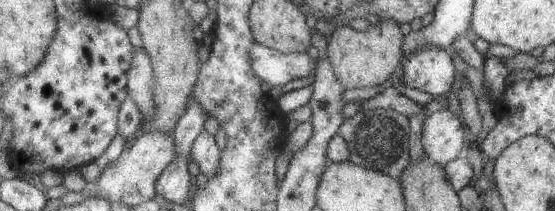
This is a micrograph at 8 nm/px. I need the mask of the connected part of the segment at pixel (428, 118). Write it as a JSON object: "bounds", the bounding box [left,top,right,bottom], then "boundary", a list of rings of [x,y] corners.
{"bounds":[422,106,468,167],"boundary":[[[445,106],[433,114],[426,114],[423,118],[422,148],[425,155],[441,167],[457,158],[460,149],[466,146],[468,138],[464,124]]]}

